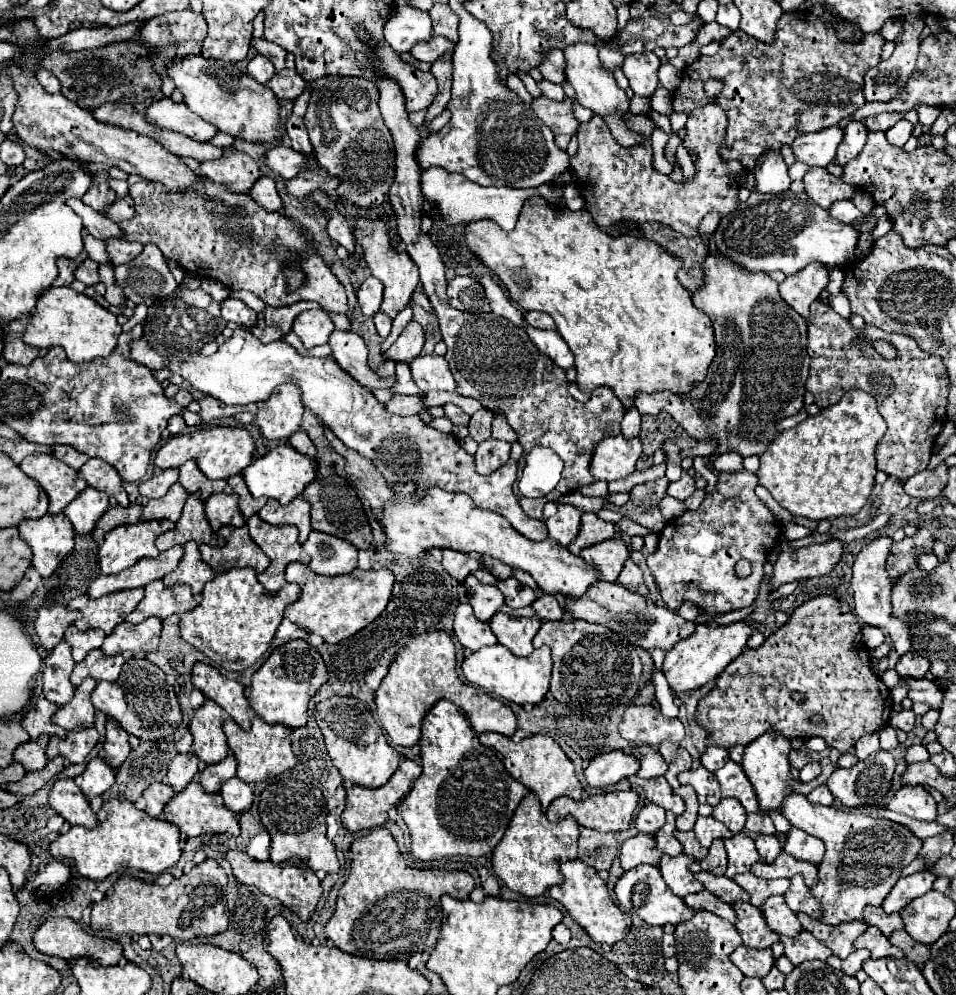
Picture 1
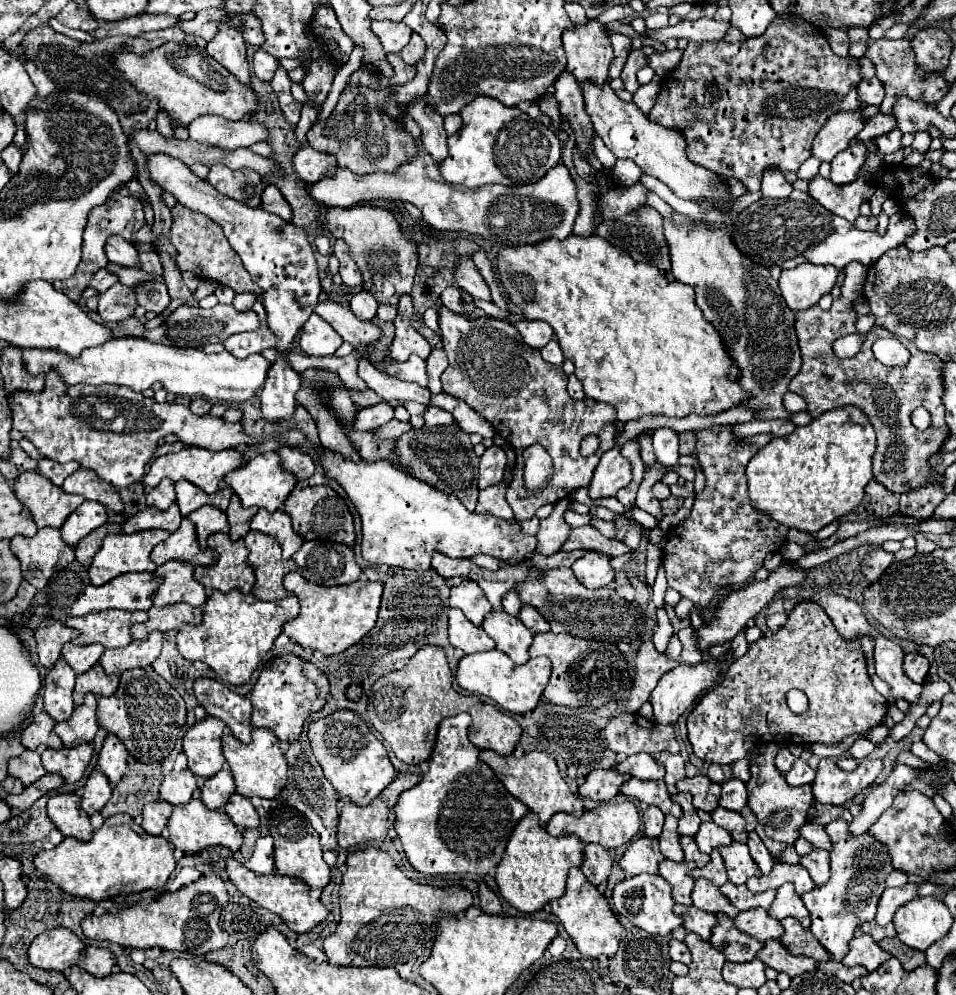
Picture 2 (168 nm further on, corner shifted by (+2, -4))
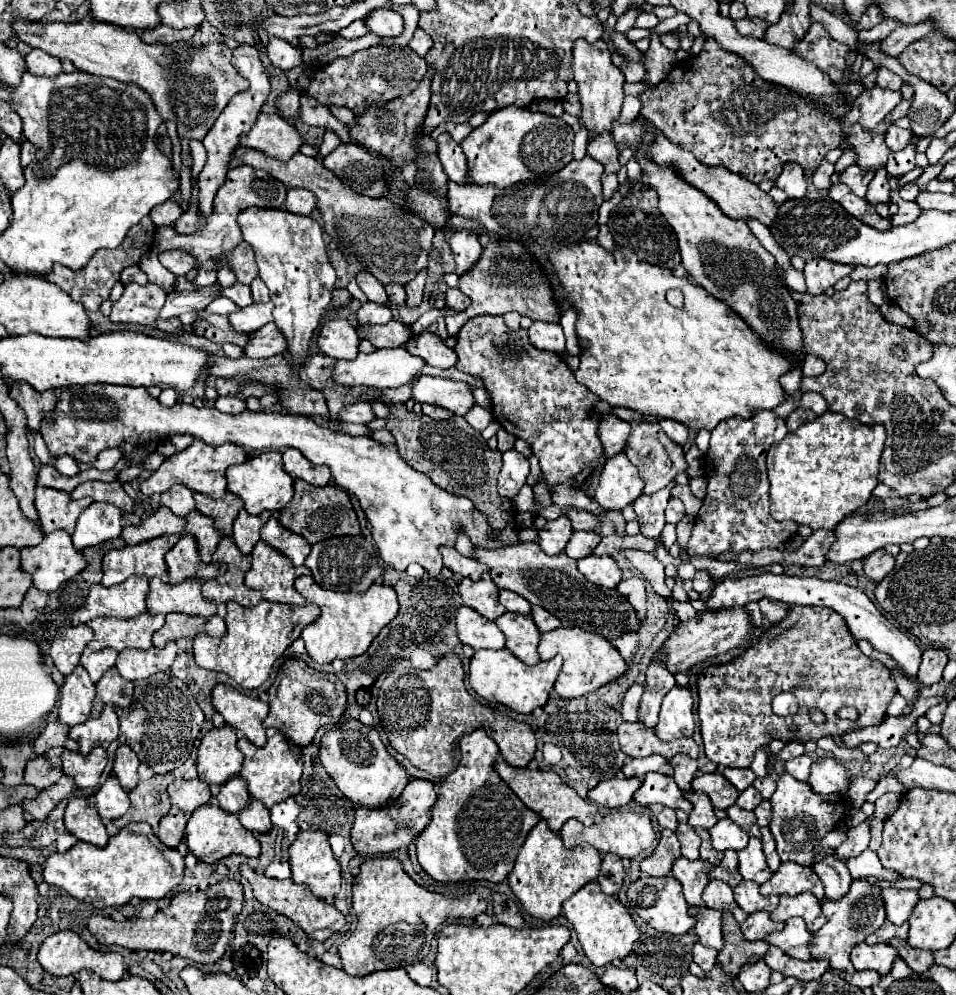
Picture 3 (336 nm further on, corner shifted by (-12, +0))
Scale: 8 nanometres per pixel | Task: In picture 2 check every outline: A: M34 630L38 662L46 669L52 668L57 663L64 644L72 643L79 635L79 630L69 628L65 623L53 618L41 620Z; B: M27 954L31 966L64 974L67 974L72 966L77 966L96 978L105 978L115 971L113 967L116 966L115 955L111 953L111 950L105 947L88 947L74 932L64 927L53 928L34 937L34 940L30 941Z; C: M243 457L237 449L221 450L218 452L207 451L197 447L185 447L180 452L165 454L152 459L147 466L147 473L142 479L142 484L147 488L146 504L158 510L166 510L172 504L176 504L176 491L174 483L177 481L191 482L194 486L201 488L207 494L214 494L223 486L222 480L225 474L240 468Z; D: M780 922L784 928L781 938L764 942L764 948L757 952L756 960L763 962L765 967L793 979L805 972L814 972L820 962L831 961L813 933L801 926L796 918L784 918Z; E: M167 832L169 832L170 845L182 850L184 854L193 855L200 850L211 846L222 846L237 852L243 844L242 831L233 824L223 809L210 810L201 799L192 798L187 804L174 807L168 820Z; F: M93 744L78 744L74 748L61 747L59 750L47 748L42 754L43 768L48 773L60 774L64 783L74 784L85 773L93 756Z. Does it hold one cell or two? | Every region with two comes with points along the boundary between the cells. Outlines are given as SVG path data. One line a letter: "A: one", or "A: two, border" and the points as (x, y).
A: one
B: one
C: two, border (174, 482), (168, 477), (164, 477), (156, 485), (147, 489)
D: two, border (779, 939), (778, 941), (790, 953), (812, 957), (818, 962)
E: one
F: one

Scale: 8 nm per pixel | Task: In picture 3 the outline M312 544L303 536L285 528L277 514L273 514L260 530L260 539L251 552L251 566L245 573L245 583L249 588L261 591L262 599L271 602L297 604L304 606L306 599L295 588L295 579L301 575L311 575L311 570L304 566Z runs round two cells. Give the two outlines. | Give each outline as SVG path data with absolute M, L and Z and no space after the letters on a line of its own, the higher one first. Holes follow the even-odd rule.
M273 514L260 530L260 539L274 546L279 552L289 557L293 566L304 565L305 558L309 555L312 544L309 544L303 536L291 532L285 528L277 514Z
M261 539L255 544L250 556L252 559L251 566L245 573L247 587L261 591L262 599L271 602L305 605L305 597L295 588L294 583L295 579L301 575L311 575L311 570L308 570L307 566L293 566L286 554L279 552L274 546L269 546L267 542Z

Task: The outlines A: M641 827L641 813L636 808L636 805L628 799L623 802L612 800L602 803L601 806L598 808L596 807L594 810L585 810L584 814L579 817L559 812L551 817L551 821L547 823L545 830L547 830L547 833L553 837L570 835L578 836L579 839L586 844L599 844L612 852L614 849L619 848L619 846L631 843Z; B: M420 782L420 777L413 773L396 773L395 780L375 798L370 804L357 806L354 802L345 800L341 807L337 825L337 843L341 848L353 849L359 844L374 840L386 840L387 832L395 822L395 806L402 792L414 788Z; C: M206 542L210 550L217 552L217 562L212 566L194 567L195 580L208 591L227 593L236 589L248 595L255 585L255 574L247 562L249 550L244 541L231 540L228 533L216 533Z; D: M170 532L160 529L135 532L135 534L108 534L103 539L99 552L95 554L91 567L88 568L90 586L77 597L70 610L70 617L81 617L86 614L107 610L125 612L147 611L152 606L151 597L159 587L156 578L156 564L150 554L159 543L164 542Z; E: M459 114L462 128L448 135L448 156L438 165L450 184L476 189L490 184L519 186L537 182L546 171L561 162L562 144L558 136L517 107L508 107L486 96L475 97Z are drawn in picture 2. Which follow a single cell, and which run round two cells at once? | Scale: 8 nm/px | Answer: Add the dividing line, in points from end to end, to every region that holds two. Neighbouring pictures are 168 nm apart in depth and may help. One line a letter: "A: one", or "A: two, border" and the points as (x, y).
A: one
B: one
C: one
D: two, border (154, 574), (148, 571), (128, 572), (115, 576), (106, 584), (90, 585)
E: one

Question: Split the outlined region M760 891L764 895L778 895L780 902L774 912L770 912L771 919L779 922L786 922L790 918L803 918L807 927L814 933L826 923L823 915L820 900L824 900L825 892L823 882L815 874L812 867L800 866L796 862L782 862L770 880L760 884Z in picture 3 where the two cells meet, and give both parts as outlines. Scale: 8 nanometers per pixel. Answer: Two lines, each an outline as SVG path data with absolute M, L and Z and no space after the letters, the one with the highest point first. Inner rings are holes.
M782 862L770 880L760 884L760 891L764 895L797 894L812 892L816 898L824 900L823 882L815 874L812 867L800 866L796 862Z
M805 892L790 896L782 894L777 909L770 912L771 919L779 922L786 922L790 918L803 918L807 927L814 933L826 923L826 917L823 915L821 902L812 892Z

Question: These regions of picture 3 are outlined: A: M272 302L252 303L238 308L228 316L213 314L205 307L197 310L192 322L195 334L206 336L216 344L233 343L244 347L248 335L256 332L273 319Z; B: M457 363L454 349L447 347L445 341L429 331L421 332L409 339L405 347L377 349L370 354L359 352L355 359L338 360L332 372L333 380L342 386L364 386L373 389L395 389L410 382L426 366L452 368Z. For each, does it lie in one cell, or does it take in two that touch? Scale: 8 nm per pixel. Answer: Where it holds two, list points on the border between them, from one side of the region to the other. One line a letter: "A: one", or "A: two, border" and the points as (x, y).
A: two, border (226, 316), (227, 323), (232, 329), (247, 335)
B: two, border (405, 347), (416, 355), (428, 364)

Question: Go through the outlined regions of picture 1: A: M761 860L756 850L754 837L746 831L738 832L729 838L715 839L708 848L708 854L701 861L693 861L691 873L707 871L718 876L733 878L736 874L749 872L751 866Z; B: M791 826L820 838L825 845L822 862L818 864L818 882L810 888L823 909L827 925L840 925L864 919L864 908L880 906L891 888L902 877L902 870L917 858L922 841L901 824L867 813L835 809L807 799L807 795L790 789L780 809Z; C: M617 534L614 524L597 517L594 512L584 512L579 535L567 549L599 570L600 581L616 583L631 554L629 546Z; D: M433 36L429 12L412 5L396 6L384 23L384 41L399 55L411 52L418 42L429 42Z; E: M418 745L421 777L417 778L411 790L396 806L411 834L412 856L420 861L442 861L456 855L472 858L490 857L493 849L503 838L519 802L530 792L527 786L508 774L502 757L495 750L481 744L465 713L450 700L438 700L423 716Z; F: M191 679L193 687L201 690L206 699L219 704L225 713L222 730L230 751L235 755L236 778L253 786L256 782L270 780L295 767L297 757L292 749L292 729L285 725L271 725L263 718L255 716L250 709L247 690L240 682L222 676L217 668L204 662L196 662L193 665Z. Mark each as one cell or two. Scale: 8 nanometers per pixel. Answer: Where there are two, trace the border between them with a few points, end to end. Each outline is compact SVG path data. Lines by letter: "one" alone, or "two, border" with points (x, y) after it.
A: two, border (724, 841), (723, 845), (727, 856), (725, 874)
B: one
C: two, border (617, 535), (588, 545), (580, 554)
D: one
E: one
F: two, border (253, 714), (248, 729), (244, 729), (234, 719), (227, 715), (225, 716)

